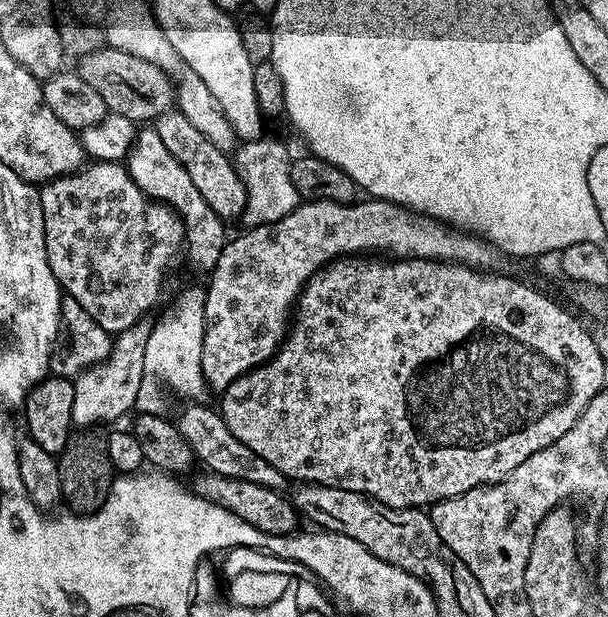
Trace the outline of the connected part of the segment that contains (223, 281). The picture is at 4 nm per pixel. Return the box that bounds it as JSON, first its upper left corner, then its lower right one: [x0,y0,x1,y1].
[202,199,502,395]

